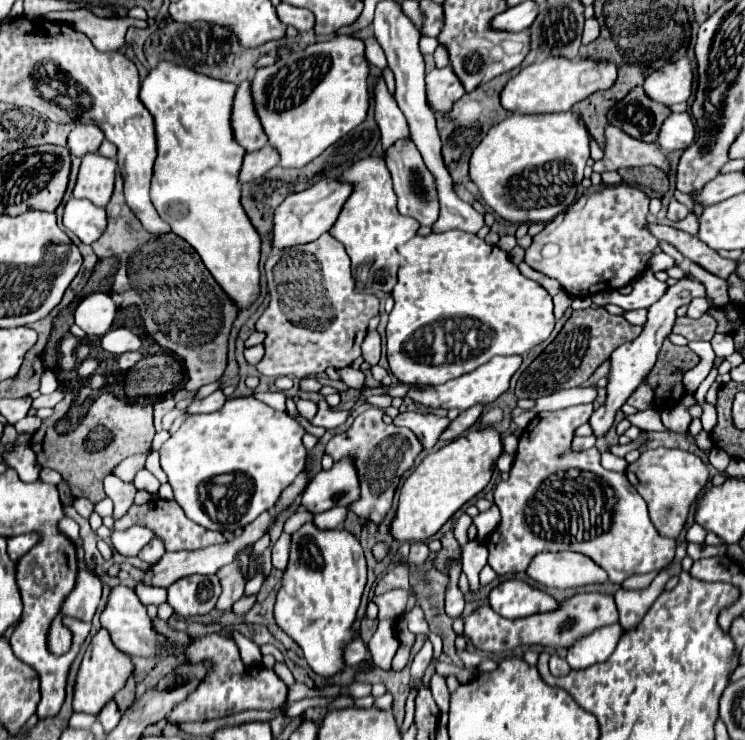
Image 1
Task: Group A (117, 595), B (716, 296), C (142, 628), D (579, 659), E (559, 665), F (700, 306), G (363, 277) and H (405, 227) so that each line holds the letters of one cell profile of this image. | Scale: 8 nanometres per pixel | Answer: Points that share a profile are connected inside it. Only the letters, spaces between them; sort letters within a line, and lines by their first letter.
A C
B
D
E
F
G H

